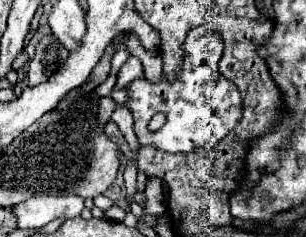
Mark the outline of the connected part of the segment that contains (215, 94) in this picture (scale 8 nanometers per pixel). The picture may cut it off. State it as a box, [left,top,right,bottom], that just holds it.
[127,26,243,152]

